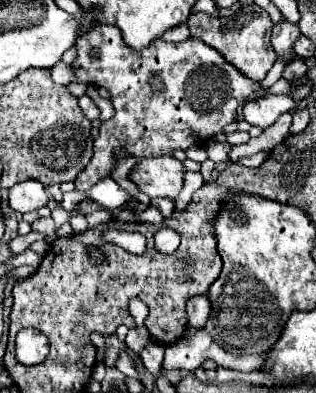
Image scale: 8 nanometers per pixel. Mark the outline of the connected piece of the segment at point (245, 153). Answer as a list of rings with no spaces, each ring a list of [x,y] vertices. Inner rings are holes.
[[[285,113],[275,121],[271,129],[265,129],[257,139],[251,139],[245,145],[231,147],[229,151],[229,163],[237,163],[241,157],[251,157],[259,151],[271,151],[277,143],[281,143],[289,135],[289,125],[291,125],[291,113]]]

